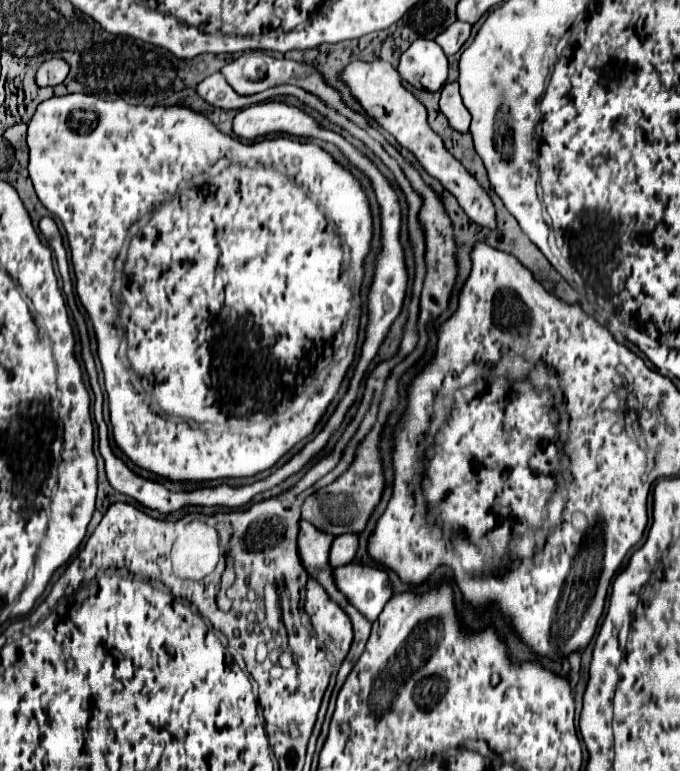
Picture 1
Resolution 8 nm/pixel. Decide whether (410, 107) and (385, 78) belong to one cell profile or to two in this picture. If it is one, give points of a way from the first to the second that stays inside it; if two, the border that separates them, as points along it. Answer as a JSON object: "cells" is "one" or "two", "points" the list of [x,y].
{"cells":"one","points":[[398,95]]}

